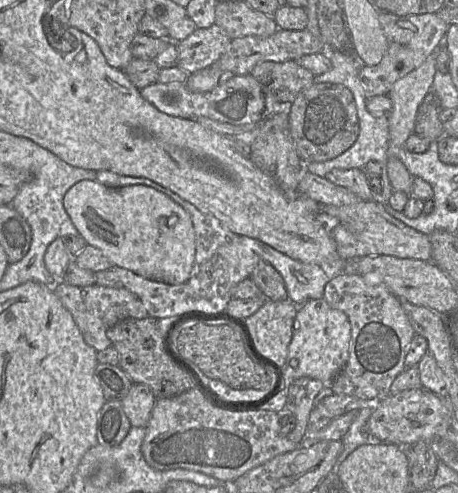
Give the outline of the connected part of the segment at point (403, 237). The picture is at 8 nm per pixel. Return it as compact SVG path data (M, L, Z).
M374 200L360 201L348 206L321 205L321 209L337 220L332 235L337 253L342 260L380 255L431 260L432 247L429 235L406 226Z

